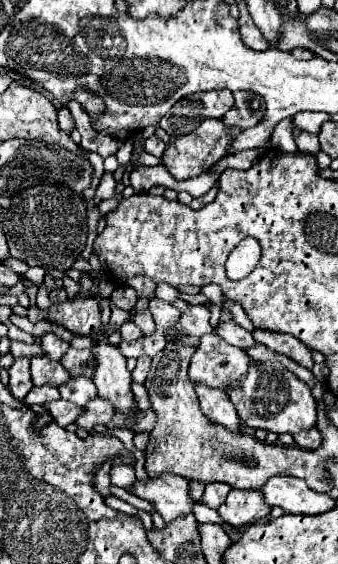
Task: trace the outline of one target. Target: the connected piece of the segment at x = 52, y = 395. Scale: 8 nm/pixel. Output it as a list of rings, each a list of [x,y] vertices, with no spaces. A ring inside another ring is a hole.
[[[42,385],[42,387],[34,387],[34,389],[26,395],[24,403],[26,403],[26,405],[48,403],[48,401],[54,401],[54,399],[58,399],[58,397],[60,397],[60,393],[58,393],[56,387],[52,387],[52,385]]]

